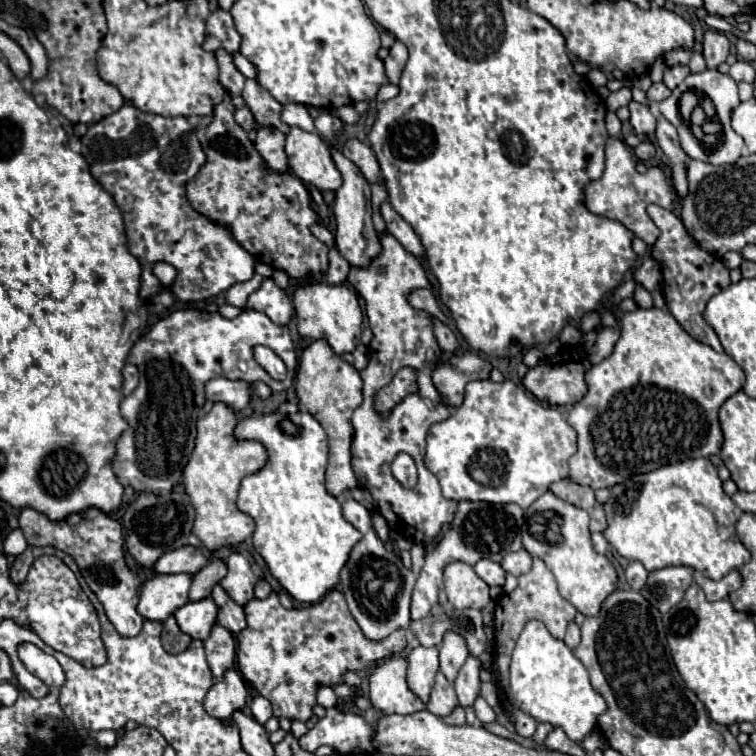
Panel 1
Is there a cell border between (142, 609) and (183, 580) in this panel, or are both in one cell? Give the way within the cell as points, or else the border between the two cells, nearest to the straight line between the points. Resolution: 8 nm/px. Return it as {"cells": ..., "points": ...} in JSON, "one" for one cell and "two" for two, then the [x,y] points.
{"cells":"one","points":[[142,608],[166,584]]}

